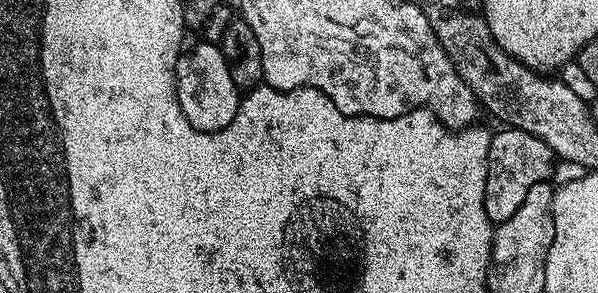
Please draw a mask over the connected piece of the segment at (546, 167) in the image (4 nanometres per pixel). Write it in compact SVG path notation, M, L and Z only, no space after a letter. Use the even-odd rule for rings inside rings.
M506 127L495 130L491 134L491 149L488 153L486 212L491 223L497 225L508 221L512 213L520 205L524 205L524 197L528 197L528 189L537 183L545 183L551 177L556 164L554 151L544 141L532 137L532 133L520 130L519 127Z

